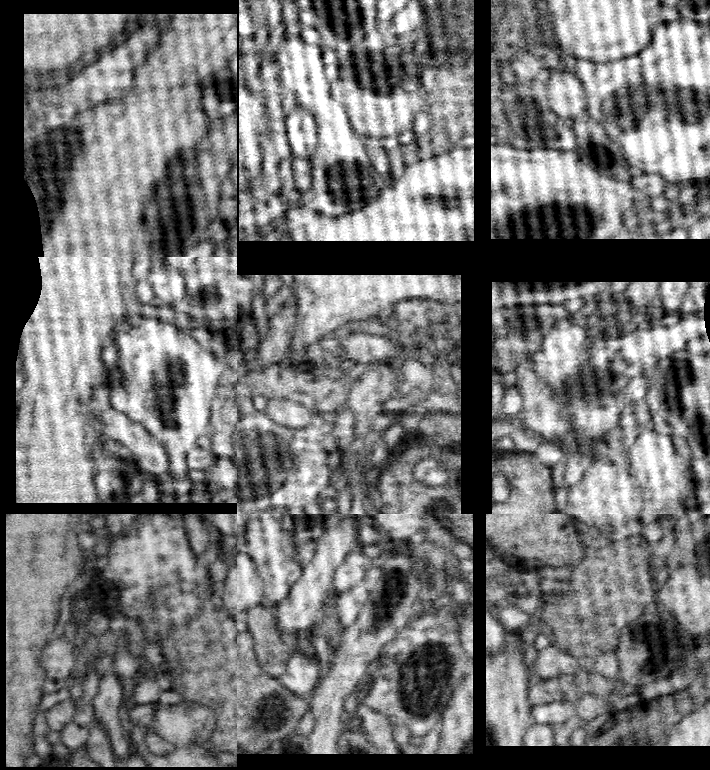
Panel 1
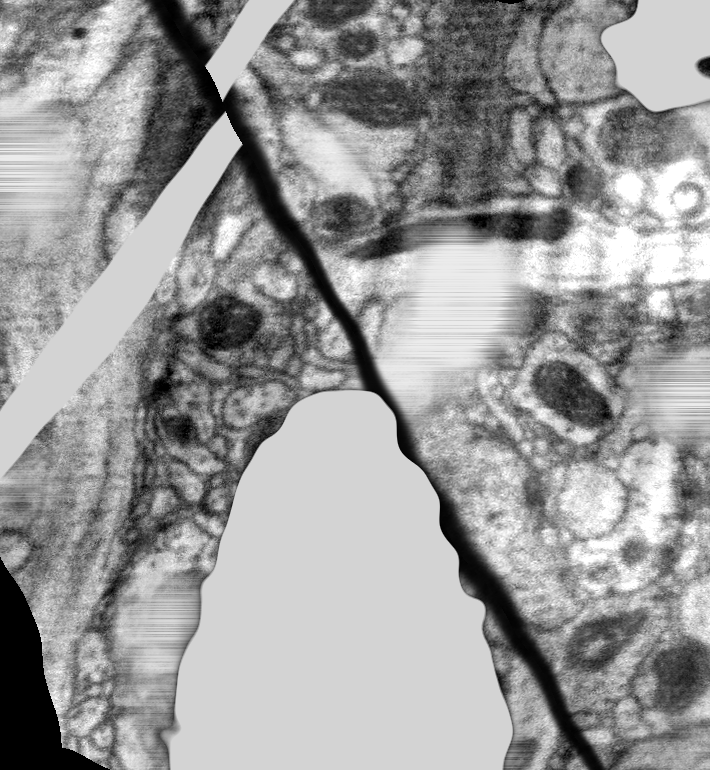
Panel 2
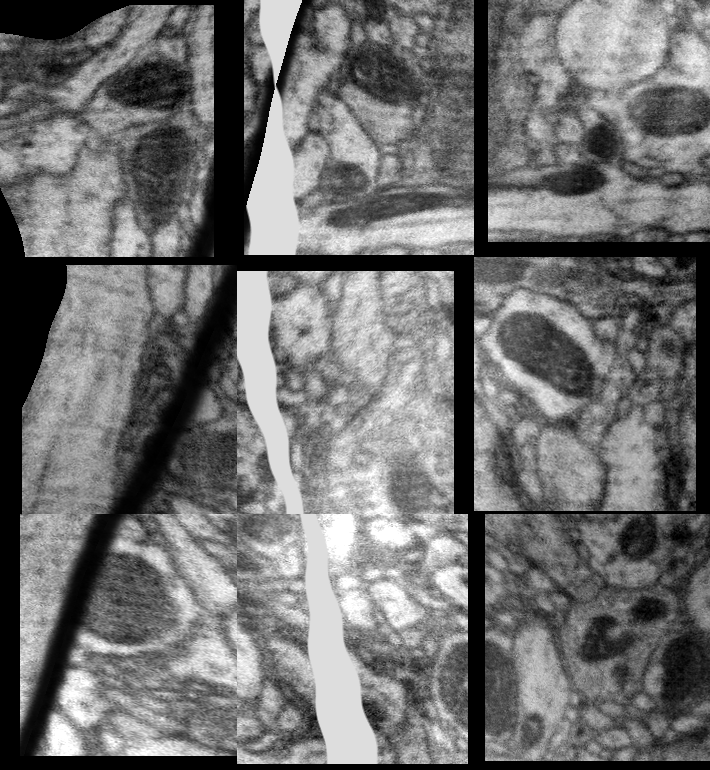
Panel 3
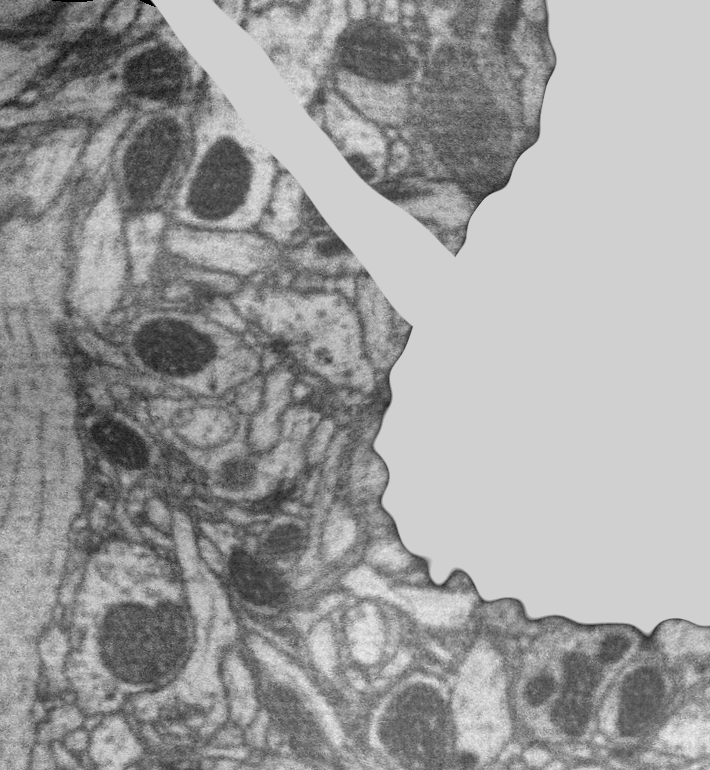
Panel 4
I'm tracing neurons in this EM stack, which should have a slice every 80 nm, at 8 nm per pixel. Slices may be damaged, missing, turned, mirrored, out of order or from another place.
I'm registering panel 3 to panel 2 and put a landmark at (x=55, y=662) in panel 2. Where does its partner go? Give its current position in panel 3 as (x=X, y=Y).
(x=36, y=651)

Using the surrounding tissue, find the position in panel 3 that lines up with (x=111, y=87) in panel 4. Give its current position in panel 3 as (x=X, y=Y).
(x=97, y=101)

